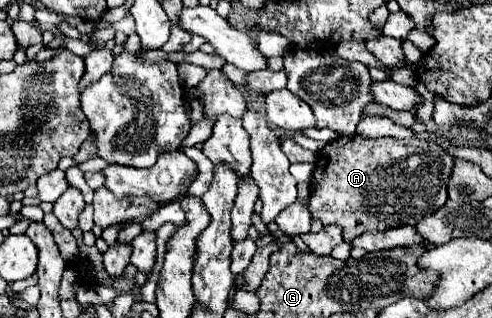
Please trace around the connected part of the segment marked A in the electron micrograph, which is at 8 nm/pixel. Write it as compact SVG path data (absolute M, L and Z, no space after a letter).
M339 136L317 152L309 212L323 226L341 226L345 242L365 232L415 226L447 202L451 170L453 158L431 142L419 142L417 138L371 140L363 136Z

